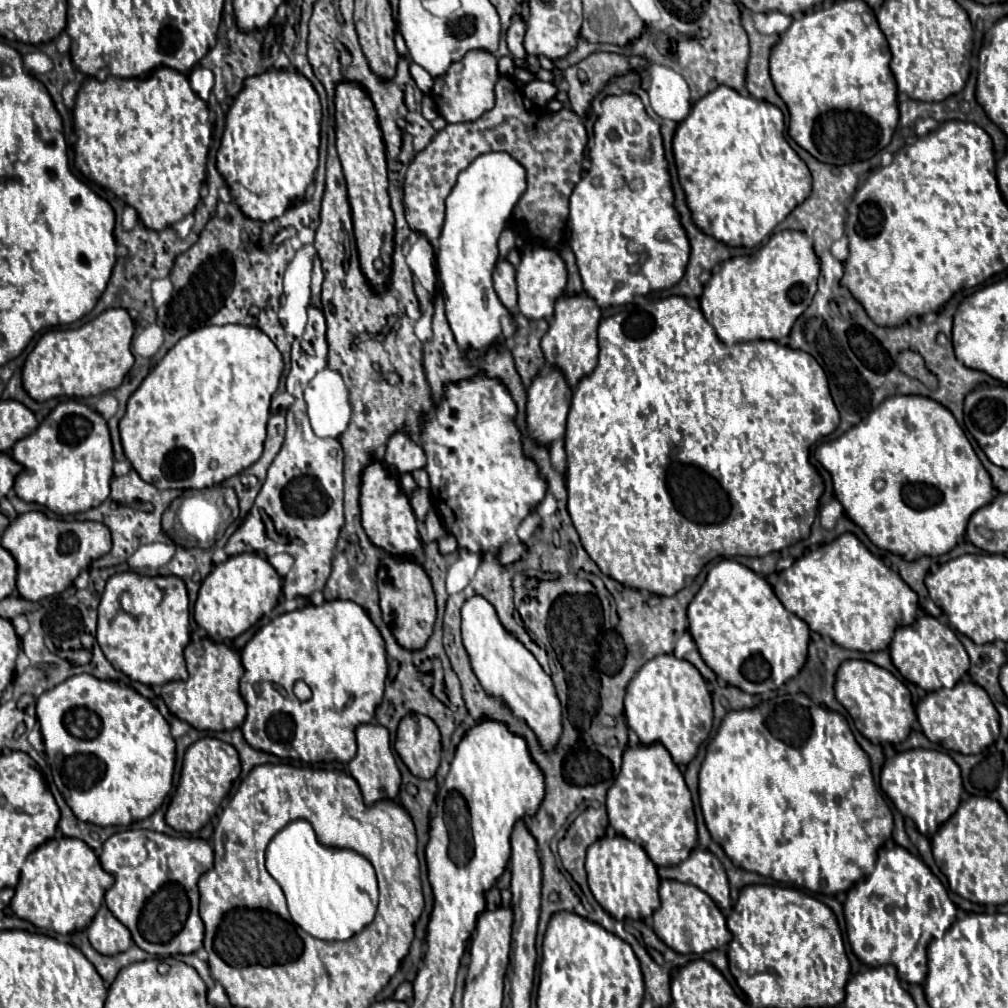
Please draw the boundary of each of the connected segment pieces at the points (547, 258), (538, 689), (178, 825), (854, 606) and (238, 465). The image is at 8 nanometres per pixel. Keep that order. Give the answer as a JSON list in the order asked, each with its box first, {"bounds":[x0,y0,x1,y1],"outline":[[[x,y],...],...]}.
[{"bounds":[517,246,567,320],"outline":[[[545,246],[525,248],[521,262],[517,266],[517,292],[519,292],[519,312],[529,320],[549,320],[553,316],[555,300],[561,296],[567,284],[567,268],[563,258]]]},{"bounds":[461,596,561,750],"outline":[[[473,596],[471,600],[465,602],[465,606],[461,608],[461,632],[463,632],[463,646],[471,658],[471,666],[473,666],[473,672],[475,676],[479,678],[479,682],[483,684],[483,688],[501,698],[509,708],[511,712],[517,716],[517,718],[523,718],[537,734],[543,750],[551,750],[555,744],[557,744],[557,738],[561,734],[561,704],[557,702],[557,694],[555,694],[555,688],[553,688],[553,682],[551,678],[543,672],[543,668],[539,666],[539,662],[533,658],[533,654],[521,644],[517,642],[499,622],[493,606],[489,602],[485,602],[485,598],[477,598]]]},{"bounds":[165,736,241,832],"outline":[[[205,736],[205,738],[197,740],[195,744],[191,744],[185,752],[181,780],[179,780],[179,786],[177,786],[171,802],[169,802],[165,822],[179,832],[201,830],[211,820],[215,810],[219,808],[223,796],[231,790],[239,772],[241,772],[239,754],[231,744],[211,738],[211,736]]]},{"bounds":[775,532,917,652],"outline":[[[851,532],[821,544],[787,568],[777,578],[775,594],[807,626],[829,636],[843,648],[879,652],[889,648],[895,628],[909,626],[917,616],[917,594],[881,558],[873,556]]]},{"bounds":[119,324,283,490],"outline":[[[225,324],[225,326],[203,326],[187,336],[183,336],[165,356],[161,362],[155,364],[155,368],[149,372],[149,376],[141,382],[141,386],[131,394],[127,400],[127,412],[119,422],[119,432],[121,432],[121,442],[123,442],[123,452],[137,470],[137,474],[157,486],[157,488],[177,488],[177,490],[199,490],[207,488],[213,484],[219,484],[227,480],[229,476],[235,476],[249,468],[253,462],[257,462],[263,454],[263,442],[265,442],[265,432],[267,432],[267,420],[269,420],[269,402],[273,392],[279,386],[279,378],[283,372],[283,356],[277,350],[277,346],[271,342],[271,338],[255,328],[255,326],[243,326],[243,324]]]}]

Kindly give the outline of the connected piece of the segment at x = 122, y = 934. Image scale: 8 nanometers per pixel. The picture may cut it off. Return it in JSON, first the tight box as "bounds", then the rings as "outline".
{"bounds":[87,906,131,956],"outline":[[[101,906],[97,916],[87,928],[87,936],[91,946],[107,956],[125,952],[131,946],[131,932],[125,924],[121,924],[107,906]]]}

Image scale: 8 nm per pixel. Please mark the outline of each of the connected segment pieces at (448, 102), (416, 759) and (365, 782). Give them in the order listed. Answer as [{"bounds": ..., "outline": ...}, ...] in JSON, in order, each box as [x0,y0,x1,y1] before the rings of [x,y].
[{"bounds":[431,50,499,122],"outline":[[[469,50],[459,62],[453,62],[447,74],[435,78],[431,90],[437,112],[447,122],[475,122],[495,106],[495,84],[499,80],[497,58],[487,50]]]},{"bounds":[395,714,441,778],"outline":[[[407,714],[397,732],[395,750],[417,778],[433,778],[441,760],[441,736],[435,722],[423,714]]]},{"bounds":[349,724,401,806],"outline":[[[361,724],[355,730],[355,736],[357,736],[357,754],[349,762],[349,772],[359,782],[365,804],[371,806],[377,800],[395,800],[399,784],[401,784],[401,774],[399,774],[395,756],[391,752],[389,730],[385,726],[377,726],[377,724]]]}]

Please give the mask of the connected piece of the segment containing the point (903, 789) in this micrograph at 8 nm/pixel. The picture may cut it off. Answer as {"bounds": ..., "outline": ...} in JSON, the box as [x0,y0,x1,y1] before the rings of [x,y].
{"bounds":[881,750,963,836],"outline":[[[905,750],[887,758],[881,770],[881,790],[893,800],[897,810],[911,818],[917,830],[925,836],[933,836],[935,830],[953,816],[959,806],[963,782],[959,766],[943,752],[937,750]]]}

